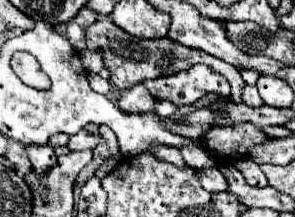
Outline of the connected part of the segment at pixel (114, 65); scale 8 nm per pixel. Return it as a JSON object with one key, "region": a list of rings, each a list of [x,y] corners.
{"region":[[[108,17],[98,19],[94,25],[90,25],[86,29],[86,45],[90,51],[100,51],[106,69],[110,71],[110,79],[118,89],[130,89],[146,79],[156,79],[156,77],[164,77],[170,73],[178,73],[184,71],[196,63],[204,63],[208,67],[212,67],[214,71],[222,74],[231,86],[231,100],[234,103],[240,103],[240,91],[244,87],[244,81],[240,77],[240,71],[224,61],[218,61],[216,57],[210,57],[208,53],[202,53],[198,49],[190,49],[184,45],[178,45],[174,41],[170,41],[168,37],[164,39],[136,39],[132,35],[128,35],[126,31],[122,31],[118,25],[114,25]]]}

